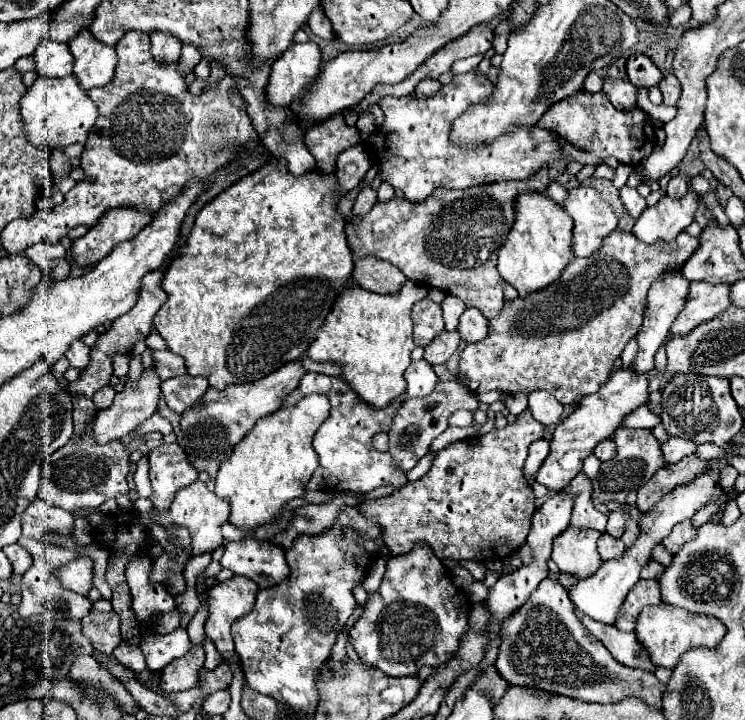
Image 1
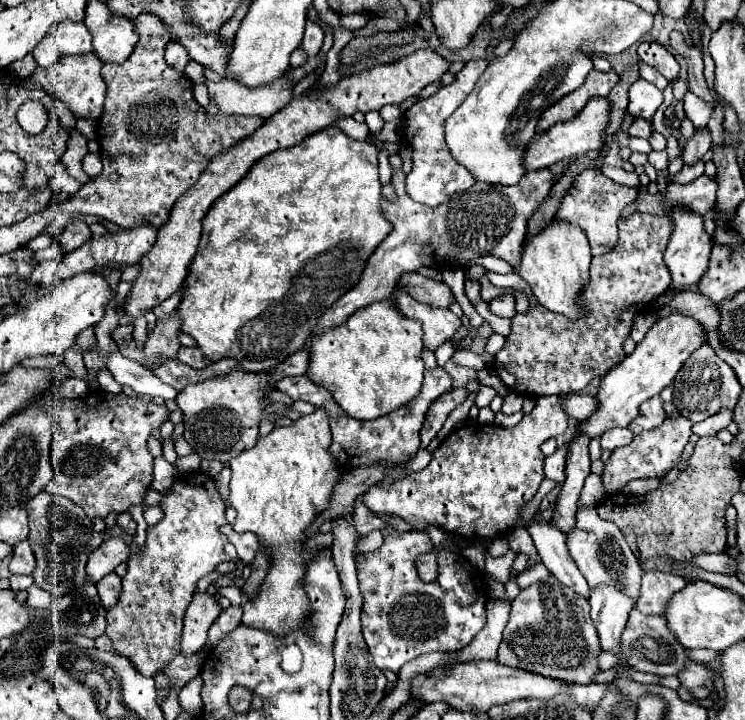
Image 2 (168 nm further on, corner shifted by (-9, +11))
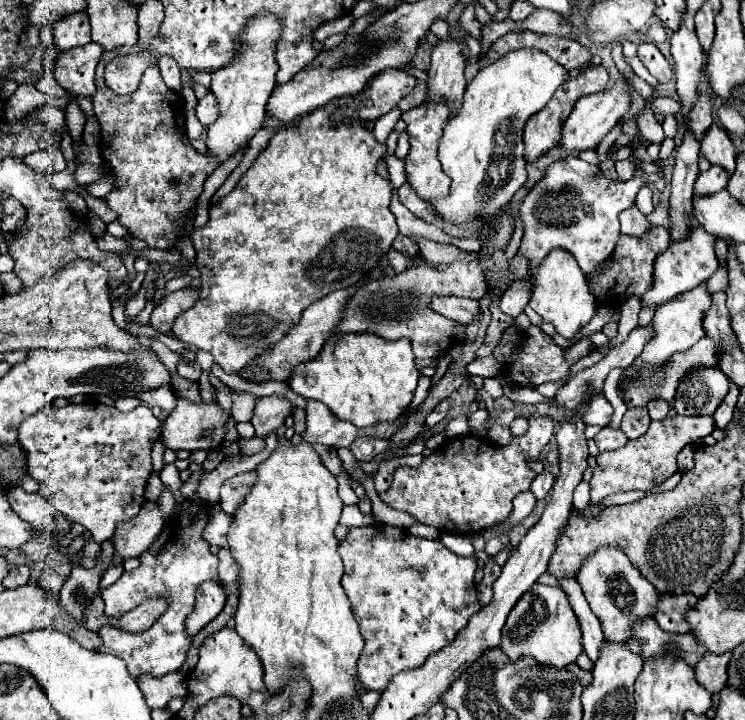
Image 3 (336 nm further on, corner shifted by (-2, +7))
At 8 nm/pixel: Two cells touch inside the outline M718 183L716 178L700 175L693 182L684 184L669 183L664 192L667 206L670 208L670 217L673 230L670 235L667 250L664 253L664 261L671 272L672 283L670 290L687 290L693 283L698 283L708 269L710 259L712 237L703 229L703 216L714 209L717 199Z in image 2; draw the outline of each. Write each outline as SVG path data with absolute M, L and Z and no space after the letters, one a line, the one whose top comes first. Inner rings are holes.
M700 175L693 182L684 184L669 183L664 192L667 206L683 206L698 215L704 216L714 209L717 199L718 183L716 178Z
M675 206L670 210L670 217L673 230L667 244L667 250L664 253L664 261L666 261L669 272L671 272L670 290L682 291L687 290L693 283L698 283L703 277L708 269L711 248L714 247L714 244L712 244L712 237L703 229L703 216L683 206Z

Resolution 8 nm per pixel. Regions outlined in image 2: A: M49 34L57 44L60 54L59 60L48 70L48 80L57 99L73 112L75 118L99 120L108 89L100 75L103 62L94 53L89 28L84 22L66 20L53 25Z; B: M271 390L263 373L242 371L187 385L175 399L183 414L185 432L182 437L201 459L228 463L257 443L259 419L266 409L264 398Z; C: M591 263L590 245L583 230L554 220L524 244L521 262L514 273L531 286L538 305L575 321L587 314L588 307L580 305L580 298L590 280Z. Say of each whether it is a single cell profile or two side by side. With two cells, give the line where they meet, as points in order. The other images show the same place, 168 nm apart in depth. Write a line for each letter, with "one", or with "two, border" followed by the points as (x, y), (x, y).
A: two, border (93, 51), (76, 54), (60, 56)
B: one
C: one

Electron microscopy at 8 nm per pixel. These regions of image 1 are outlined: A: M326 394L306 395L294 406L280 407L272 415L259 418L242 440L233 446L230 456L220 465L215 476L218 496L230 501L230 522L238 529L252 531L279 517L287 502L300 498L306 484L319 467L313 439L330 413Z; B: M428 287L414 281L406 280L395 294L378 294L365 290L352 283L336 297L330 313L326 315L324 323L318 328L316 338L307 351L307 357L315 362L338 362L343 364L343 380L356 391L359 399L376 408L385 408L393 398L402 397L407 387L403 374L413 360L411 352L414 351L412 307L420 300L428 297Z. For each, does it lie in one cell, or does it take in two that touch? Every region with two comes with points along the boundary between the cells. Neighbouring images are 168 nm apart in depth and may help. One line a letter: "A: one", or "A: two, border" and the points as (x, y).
A: one
B: one

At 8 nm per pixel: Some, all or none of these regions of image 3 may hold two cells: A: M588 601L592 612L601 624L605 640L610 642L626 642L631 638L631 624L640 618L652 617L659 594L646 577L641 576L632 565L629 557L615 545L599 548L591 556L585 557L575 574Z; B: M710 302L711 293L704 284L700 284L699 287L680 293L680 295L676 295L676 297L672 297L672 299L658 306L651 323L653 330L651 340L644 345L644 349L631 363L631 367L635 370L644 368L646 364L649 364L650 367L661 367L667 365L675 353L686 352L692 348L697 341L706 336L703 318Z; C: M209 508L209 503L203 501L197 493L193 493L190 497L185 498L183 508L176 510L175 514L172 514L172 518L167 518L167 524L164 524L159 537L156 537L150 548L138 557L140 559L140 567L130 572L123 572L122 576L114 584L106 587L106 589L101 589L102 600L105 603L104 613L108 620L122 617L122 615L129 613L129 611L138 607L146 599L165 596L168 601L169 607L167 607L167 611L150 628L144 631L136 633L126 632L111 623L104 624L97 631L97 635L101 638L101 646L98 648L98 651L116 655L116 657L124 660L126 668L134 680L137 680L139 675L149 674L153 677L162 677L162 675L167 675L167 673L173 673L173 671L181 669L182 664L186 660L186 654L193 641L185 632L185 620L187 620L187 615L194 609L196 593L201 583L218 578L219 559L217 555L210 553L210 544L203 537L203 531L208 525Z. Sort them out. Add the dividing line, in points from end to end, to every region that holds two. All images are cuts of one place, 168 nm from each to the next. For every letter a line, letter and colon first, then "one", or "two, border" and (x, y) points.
A: one
B: one
C: one

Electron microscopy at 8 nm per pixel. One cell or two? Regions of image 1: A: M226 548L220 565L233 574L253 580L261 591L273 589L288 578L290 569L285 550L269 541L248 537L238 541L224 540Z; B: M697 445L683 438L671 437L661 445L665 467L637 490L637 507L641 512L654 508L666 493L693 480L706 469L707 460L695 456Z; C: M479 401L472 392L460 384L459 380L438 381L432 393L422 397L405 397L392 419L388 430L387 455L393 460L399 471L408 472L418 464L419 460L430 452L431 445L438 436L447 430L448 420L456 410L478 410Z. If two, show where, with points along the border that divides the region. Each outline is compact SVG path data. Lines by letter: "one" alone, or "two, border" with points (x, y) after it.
A: one
B: two, border (694, 454), (685, 455), (673, 464), (665, 466)
C: one

